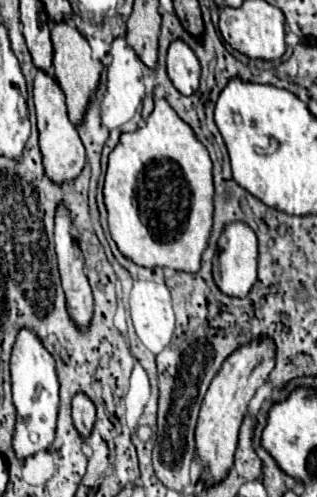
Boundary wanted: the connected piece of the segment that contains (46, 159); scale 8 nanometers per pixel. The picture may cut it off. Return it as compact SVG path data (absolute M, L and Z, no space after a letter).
M38 72L34 78L34 106L36 106L36 120L38 120L38 144L42 152L42 164L46 176L54 180L54 184L70 184L74 182L84 164L86 164L86 154L82 140L78 136L78 130L74 124L68 120L66 104L64 104L64 94L56 80L44 72Z

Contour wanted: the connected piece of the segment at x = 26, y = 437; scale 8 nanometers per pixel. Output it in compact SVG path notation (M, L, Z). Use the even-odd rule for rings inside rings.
M20 330L12 360L10 360L10 372L12 372L12 400L16 408L16 428L12 438L12 448L16 452L18 460L26 460L34 456L40 450L48 450L48 446L54 440L56 430L56 416L58 416L58 376L54 358L46 352L46 348L40 344L40 340L30 330Z

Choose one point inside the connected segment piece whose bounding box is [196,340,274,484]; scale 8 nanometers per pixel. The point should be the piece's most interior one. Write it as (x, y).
(243, 372)

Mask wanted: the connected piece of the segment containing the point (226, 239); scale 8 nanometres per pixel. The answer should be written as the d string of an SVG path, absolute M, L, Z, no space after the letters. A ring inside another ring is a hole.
M244 222L228 224L218 240L218 260L214 260L214 268L212 268L214 284L226 296L244 298L256 282L256 258L258 258L258 242L254 230Z

